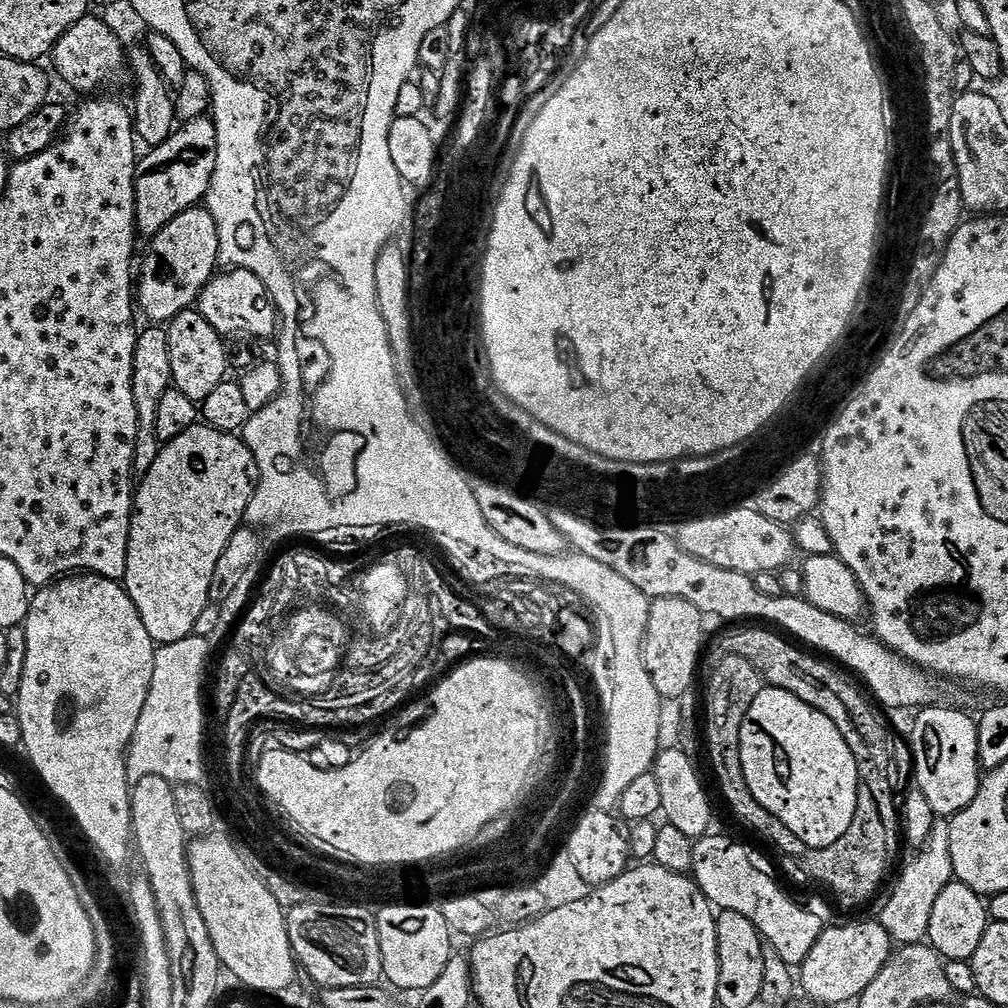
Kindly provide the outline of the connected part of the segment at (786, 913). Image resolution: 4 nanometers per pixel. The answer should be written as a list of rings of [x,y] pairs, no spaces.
[[[709,834],[695,841],[691,875],[709,904],[726,912],[742,914],[742,918],[754,922],[760,939],[774,946],[774,950],[778,950],[778,958],[787,964],[803,964],[826,927],[825,921],[807,912],[798,901],[791,900],[780,889],[779,882],[770,873],[763,872],[756,865],[755,858],[728,836]]]

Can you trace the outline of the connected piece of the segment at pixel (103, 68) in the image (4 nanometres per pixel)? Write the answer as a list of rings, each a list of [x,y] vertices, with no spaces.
[[[95,14],[83,16],[62,38],[58,38],[50,53],[50,60],[56,63],[56,72],[76,92],[96,94],[103,84],[116,80],[120,71],[126,68],[126,48],[120,45],[116,32],[104,20],[99,20]]]

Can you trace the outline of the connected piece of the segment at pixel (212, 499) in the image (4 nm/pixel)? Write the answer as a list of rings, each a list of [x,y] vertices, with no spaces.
[[[200,422],[197,423],[196,427],[186,430],[184,434],[178,434],[178,438],[167,441],[143,476],[144,481],[141,484],[139,481],[134,492],[130,542],[126,554],[126,574],[122,583],[129,598],[134,602],[134,606],[142,618],[142,626],[146,626],[146,634],[150,634],[152,643],[157,646],[176,644],[179,640],[186,639],[188,635],[191,637],[195,633],[198,618],[202,618],[202,610],[208,608],[210,603],[208,595],[210,594],[210,586],[214,582],[214,569],[218,567],[218,558],[222,558],[222,550],[226,550],[230,538],[234,538],[234,534],[245,523],[250,498],[256,493],[256,484],[260,481],[260,471],[256,465],[254,454],[244,445],[243,439],[239,435],[210,428],[207,424]]]

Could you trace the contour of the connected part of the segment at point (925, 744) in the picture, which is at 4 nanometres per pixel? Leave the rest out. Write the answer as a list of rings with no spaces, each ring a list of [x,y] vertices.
[[[929,706],[915,713],[916,721],[912,724],[912,760],[916,763],[915,787],[920,788],[925,794],[937,817],[951,818],[958,815],[966,806],[970,806],[970,802],[974,802],[980,789],[982,769],[978,754],[977,721],[971,720],[966,713],[959,712],[956,708],[944,707]]]

